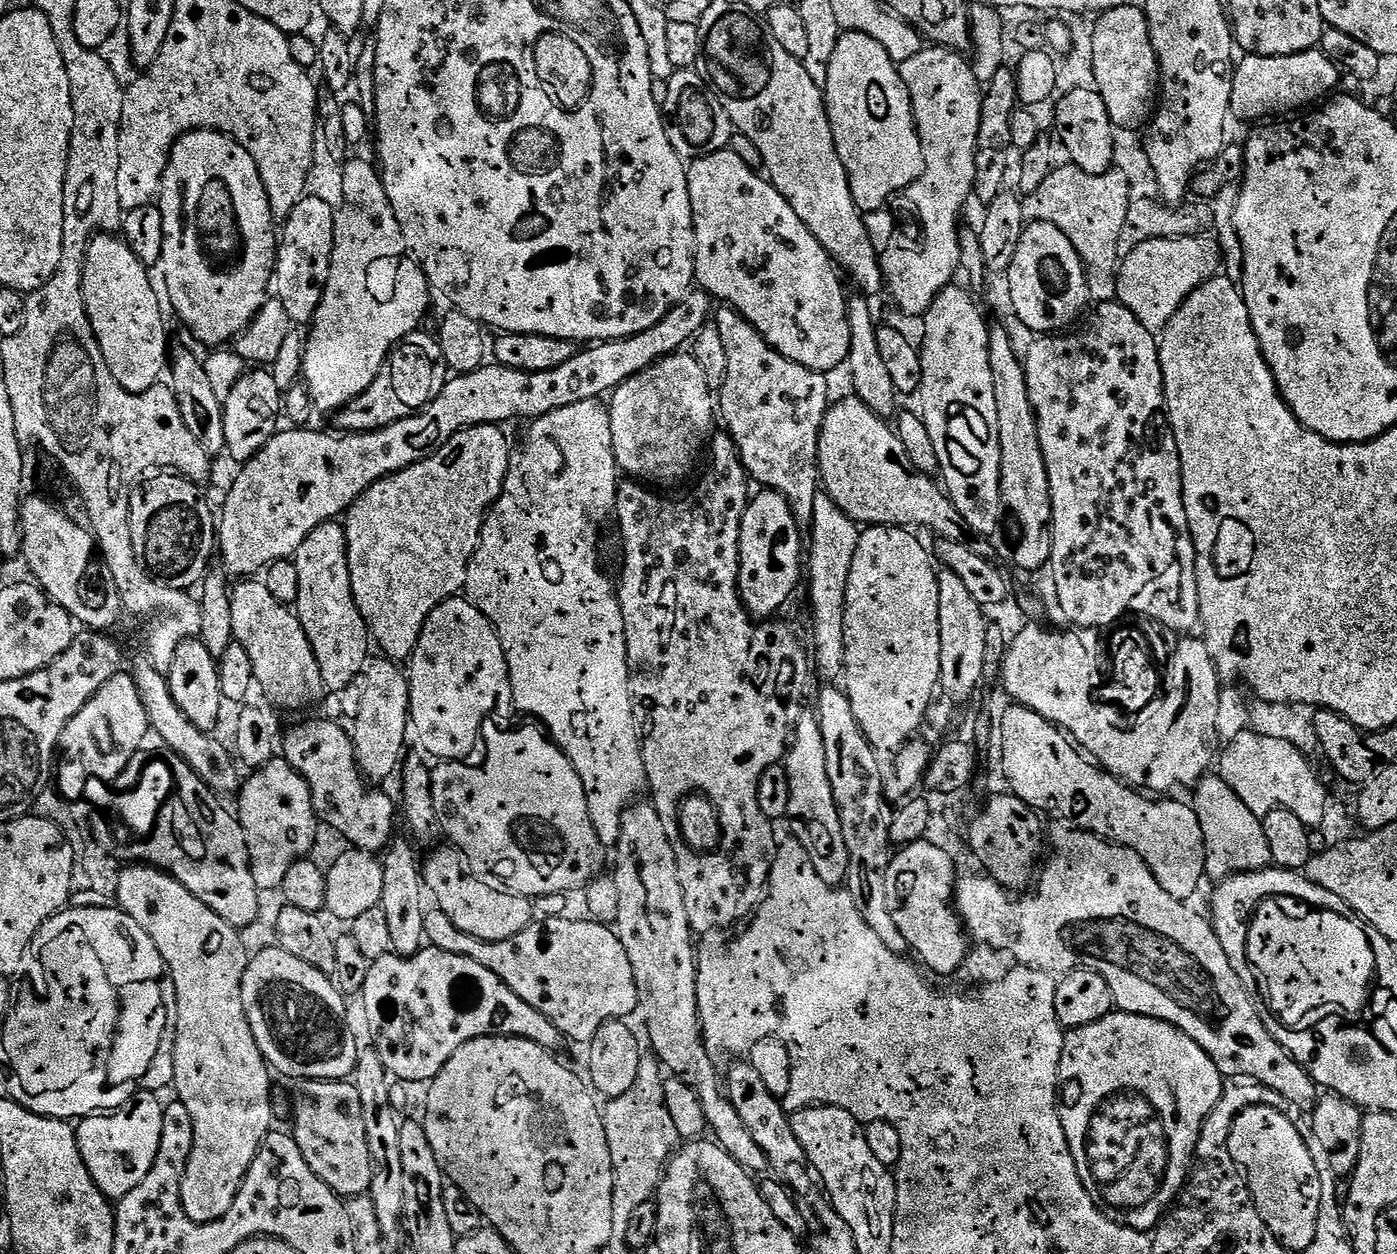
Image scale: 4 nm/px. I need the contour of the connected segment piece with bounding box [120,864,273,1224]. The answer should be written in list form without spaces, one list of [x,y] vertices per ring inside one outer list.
[[[139,864],[135,871],[124,876],[120,889],[124,892],[123,912],[136,919],[152,935],[164,959],[171,991],[180,988],[180,1000],[174,1004],[174,1012],[180,1015],[180,1048],[172,1044],[170,1056],[179,1103],[190,1110],[190,1118],[194,1122],[194,1150],[184,1171],[180,1204],[191,1218],[202,1224],[212,1223],[227,1214],[237,1187],[244,1183],[256,1152],[273,1127],[270,1069],[250,1030],[248,1010],[240,993],[246,956],[240,952],[220,952],[227,944],[235,942],[237,929],[186,890],[182,882],[173,884],[164,876],[145,871],[144,865]]]

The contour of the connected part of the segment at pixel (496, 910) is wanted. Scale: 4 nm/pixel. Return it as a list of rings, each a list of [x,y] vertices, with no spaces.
[[[456,850],[451,851],[434,853],[429,858],[428,864],[426,860],[422,868],[422,880],[431,899],[432,896],[436,899],[435,907],[444,912],[446,918],[450,918],[454,926],[458,926],[458,930],[479,940],[498,942],[514,938],[514,934],[526,930],[528,925],[533,923],[533,901],[529,897],[517,896],[515,892],[501,890],[489,883],[487,879],[484,881],[476,876],[467,876],[464,873],[465,861],[461,853]]]

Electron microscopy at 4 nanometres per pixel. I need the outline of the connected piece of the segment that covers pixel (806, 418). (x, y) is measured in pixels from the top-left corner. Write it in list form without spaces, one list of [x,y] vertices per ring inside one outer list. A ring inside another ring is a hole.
[[[732,314],[725,324],[722,324],[726,354],[728,355],[728,373],[724,375],[722,387],[718,392],[718,412],[724,415],[727,431],[734,428],[788,428],[784,436],[820,436],[824,425],[824,416],[830,407],[828,400],[828,379],[822,372],[802,366],[776,351],[767,340],[764,333],[752,327],[747,320]]]

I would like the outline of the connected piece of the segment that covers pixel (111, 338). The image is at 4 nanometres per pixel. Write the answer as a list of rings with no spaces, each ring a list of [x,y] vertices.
[[[96,238],[91,241],[90,263],[84,270],[85,301],[101,300],[104,305],[97,312],[91,313],[92,329],[96,331],[96,341],[100,344],[102,354],[108,363],[111,379],[116,380],[128,392],[145,392],[157,387],[160,375],[165,375],[166,361],[170,356],[168,340],[164,337],[164,316],[160,313],[160,300],[152,289],[149,269],[145,268],[135,254],[127,250],[116,252],[122,248],[121,241],[116,238]]]

